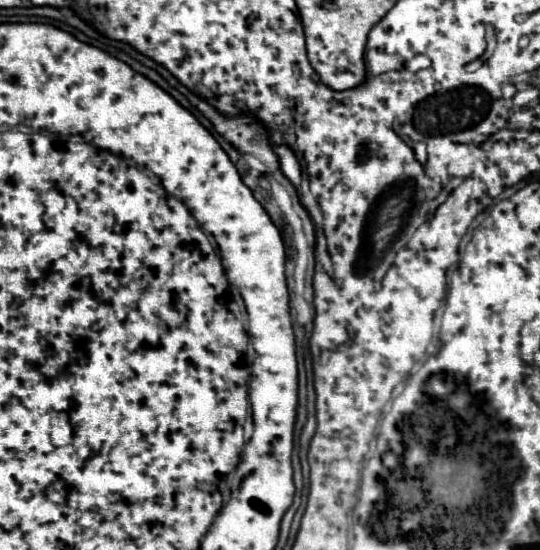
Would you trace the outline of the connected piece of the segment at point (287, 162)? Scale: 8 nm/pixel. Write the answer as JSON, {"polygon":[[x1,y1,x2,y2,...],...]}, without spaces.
{"polygon":[[278,145,278,149,274,149,276,155,280,157,280,165,282,165,282,173,294,183,294,187,300,187,302,181,302,165,300,165,300,157,286,145]]}

